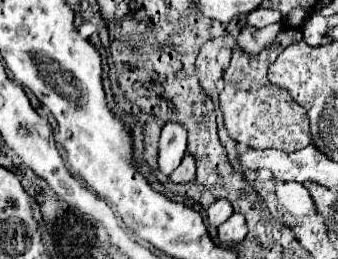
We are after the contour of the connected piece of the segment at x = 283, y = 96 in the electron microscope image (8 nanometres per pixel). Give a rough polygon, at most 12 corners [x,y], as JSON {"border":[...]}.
{"border":[[282,27],[258,55],[236,47],[220,109],[252,149],[300,151],[308,115],[266,69],[302,29]]}

